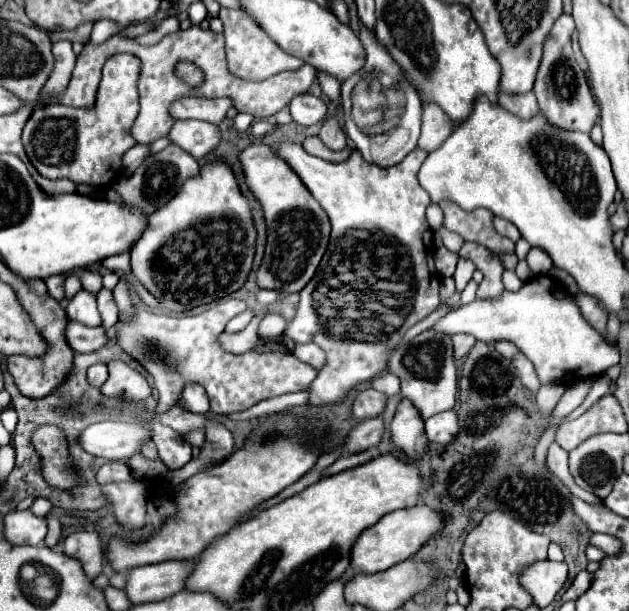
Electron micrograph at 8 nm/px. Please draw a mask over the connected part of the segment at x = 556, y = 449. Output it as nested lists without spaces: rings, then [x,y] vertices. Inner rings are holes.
[[[552,444],[548,448],[548,460],[546,460],[546,466],[556,474],[560,476],[560,480],[564,480],[564,484],[570,488],[570,492],[578,498],[582,498],[584,502],[590,502],[590,504],[602,504],[602,500],[592,494],[592,492],[586,492],[582,490],[574,480],[572,480],[572,474],[568,470],[568,452],[564,448],[560,448],[558,444]]]

